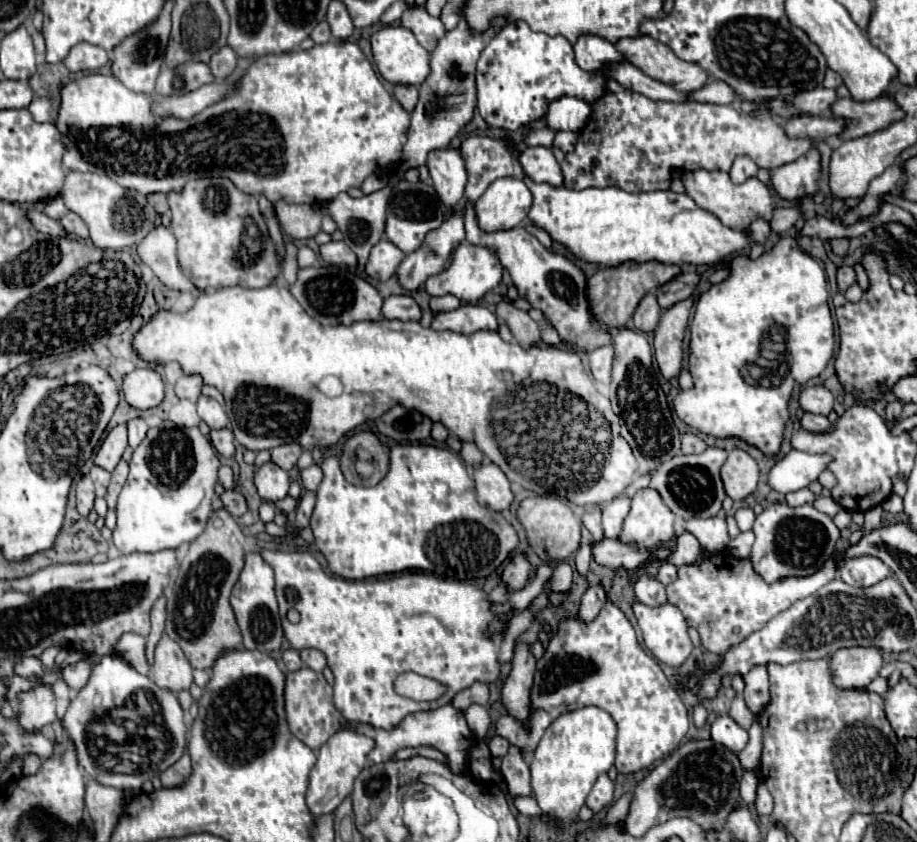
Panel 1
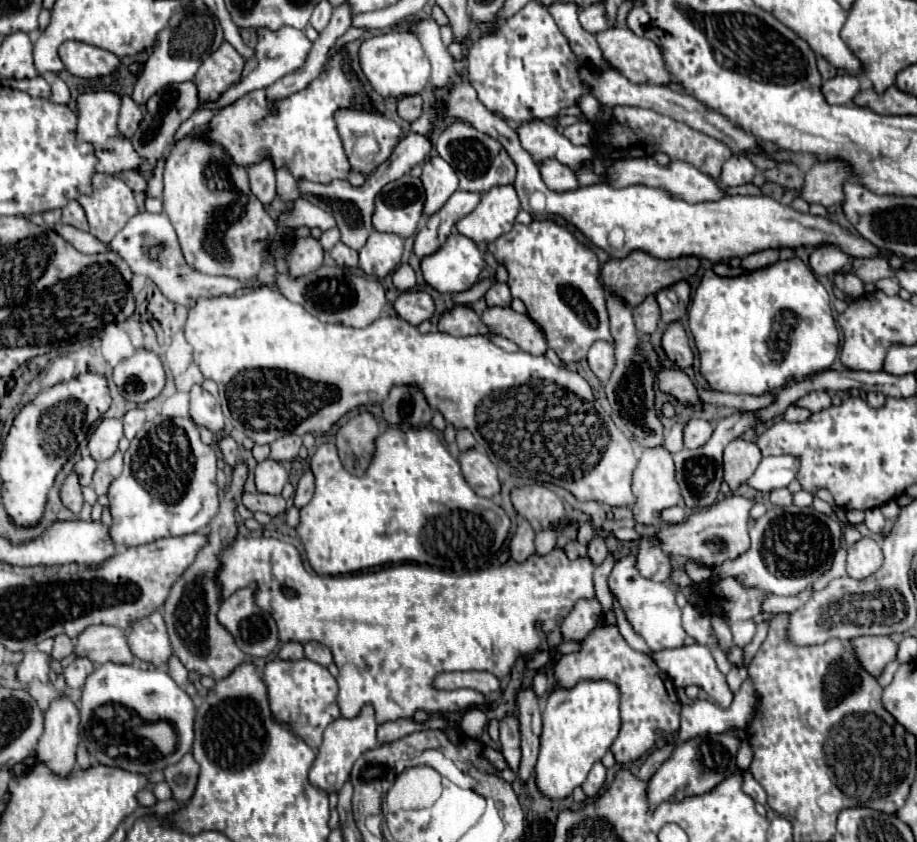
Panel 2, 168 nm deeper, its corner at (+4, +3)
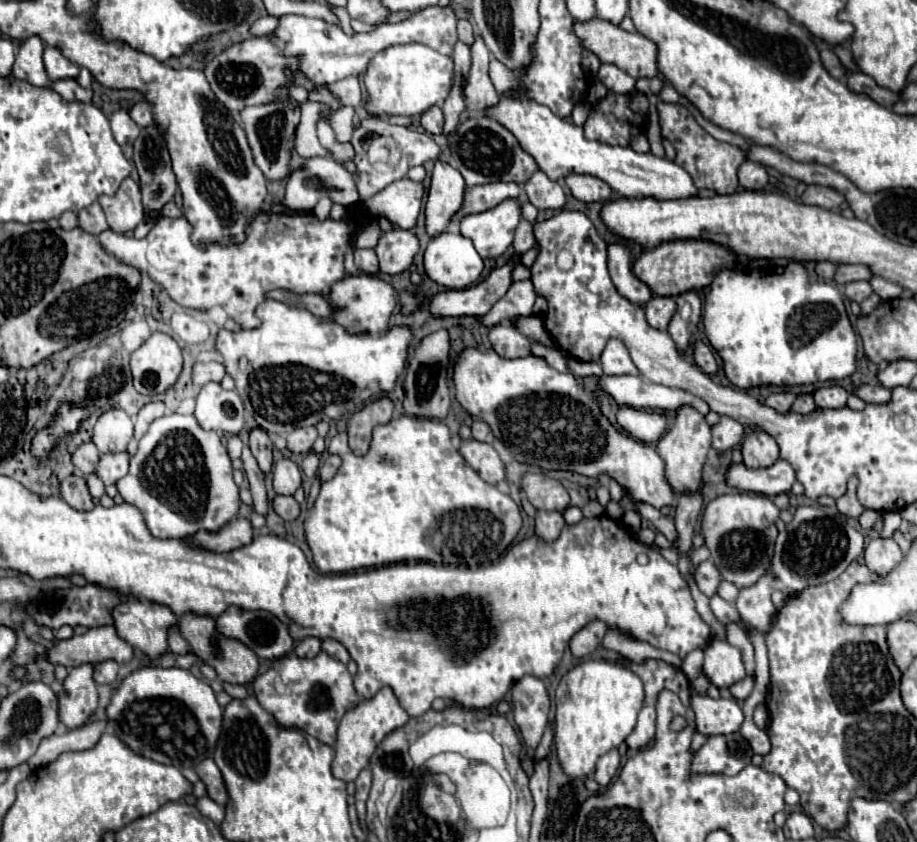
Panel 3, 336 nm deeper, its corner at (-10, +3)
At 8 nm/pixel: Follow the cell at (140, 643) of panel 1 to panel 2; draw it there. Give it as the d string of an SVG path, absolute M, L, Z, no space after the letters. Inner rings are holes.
M105 624L85 628L85 632L81 632L81 636L77 636L75 640L73 654L77 658L85 656L97 664L105 664L105 662L131 664L133 662L133 654L127 646L125 632L121 628L105 626Z

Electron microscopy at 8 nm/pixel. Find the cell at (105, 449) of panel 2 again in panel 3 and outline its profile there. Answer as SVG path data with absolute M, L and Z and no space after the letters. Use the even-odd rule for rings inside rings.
M109 410L101 414L95 424L93 444L99 452L125 452L129 440L133 438L133 422L123 410Z

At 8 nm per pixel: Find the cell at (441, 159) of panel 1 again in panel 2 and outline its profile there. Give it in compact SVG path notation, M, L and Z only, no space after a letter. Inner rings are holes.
M441 156L425 160L421 182L425 188L425 218L435 214L459 186L457 174Z

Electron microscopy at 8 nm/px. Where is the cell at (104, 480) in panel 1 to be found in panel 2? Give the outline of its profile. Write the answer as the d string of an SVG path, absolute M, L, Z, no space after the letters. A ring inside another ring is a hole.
M83 456L77 464L75 464L75 474L79 476L79 484L81 486L91 486L91 476L97 468L97 462L91 456Z

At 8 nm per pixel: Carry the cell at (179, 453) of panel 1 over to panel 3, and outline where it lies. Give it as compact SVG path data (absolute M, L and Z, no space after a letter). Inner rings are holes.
M183 414L161 416L151 424L117 490L143 514L149 532L161 540L181 540L197 530L219 530L239 510L239 488L233 482L233 468L229 480L229 456L217 432L203 430L195 416ZM143 478L161 478L163 486L147 484Z

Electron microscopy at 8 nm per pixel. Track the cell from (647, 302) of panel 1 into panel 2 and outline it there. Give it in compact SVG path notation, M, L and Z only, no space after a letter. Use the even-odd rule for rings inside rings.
M647 296L639 306L633 308L633 320L641 334L651 334L657 330L661 316L659 316L659 304L655 296Z

